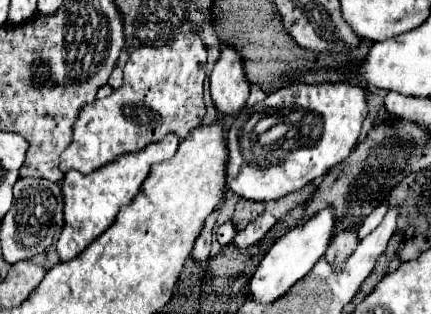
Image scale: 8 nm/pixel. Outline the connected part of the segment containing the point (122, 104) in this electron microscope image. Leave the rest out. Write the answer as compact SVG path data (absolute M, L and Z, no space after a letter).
M179 34L171 42L156 46L143 43L135 48L123 68L123 86L113 90L111 96L103 100L95 100L79 110L79 116L73 126L73 140L67 150L61 154L59 168L63 172L79 170L83 174L91 174L93 170L109 164L121 154L137 152L149 146L151 142L161 140L167 132L175 132L181 140L191 134L193 128L201 126L205 116L205 102L203 102L203 82L205 82L205 64L207 64L207 50L201 42L199 34Z

